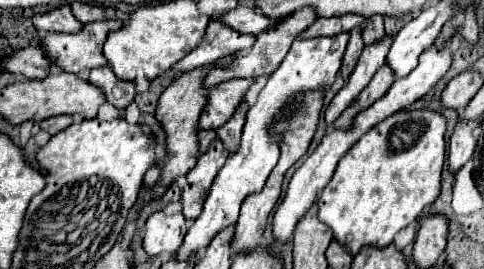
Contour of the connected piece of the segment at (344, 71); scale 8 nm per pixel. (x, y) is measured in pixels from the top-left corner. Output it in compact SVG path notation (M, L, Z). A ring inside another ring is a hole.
M358 26L358 28L354 28L350 32L350 42L348 42L348 48L346 48L346 54L344 54L344 60L342 60L340 74L342 74L344 80L348 80L348 76L356 68L356 62L358 62L358 58L362 54L362 48L364 48L364 42L362 42L362 26Z

